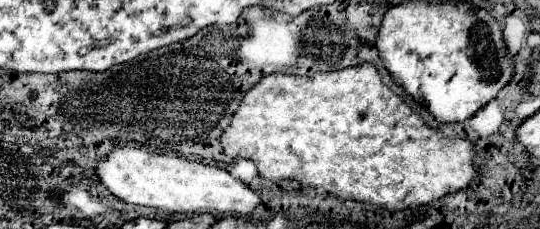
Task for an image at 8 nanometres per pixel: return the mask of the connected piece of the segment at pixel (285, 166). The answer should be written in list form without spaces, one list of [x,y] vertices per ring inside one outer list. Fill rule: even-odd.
[[[363,64],[359,68],[345,68],[345,70],[337,70],[337,72],[327,72],[327,74],[315,74],[311,78],[305,76],[289,76],[289,74],[269,74],[263,76],[241,100],[239,110],[233,114],[227,130],[223,132],[223,136],[219,138],[221,146],[223,146],[223,154],[227,154],[229,158],[247,158],[253,160],[259,176],[265,180],[297,180],[305,186],[313,186],[313,188],[321,188],[341,200],[357,200],[357,202],[367,202],[379,208],[389,208],[389,210],[403,210],[403,208],[411,208],[411,206],[419,206],[419,204],[429,204],[445,194],[457,192],[461,188],[465,188],[473,178],[475,178],[475,164],[473,164],[473,144],[469,140],[461,140],[461,138],[441,138],[435,130],[427,128],[427,124],[397,96],[393,94],[379,78],[379,72],[371,66],[371,64]]]

